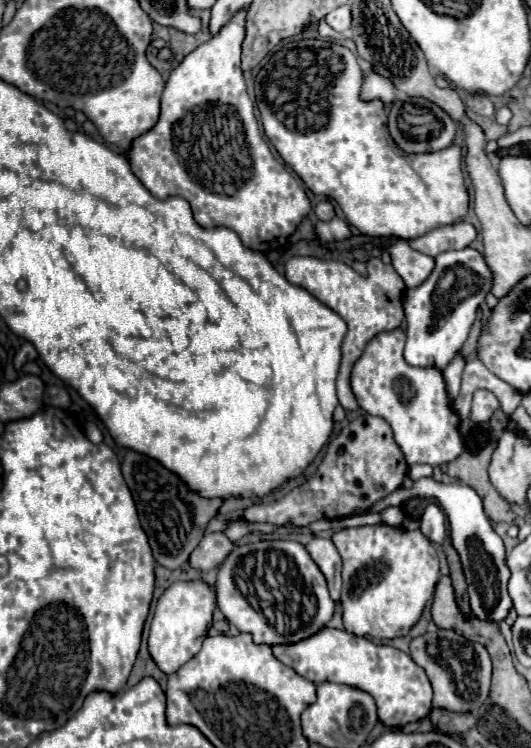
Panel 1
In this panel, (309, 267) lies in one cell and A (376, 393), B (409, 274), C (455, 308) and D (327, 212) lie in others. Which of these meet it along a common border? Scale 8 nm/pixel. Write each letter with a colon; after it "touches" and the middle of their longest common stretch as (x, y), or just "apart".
A: touches (358, 358)
B: touches (399, 275)
C: touches (402, 304)
D: apart

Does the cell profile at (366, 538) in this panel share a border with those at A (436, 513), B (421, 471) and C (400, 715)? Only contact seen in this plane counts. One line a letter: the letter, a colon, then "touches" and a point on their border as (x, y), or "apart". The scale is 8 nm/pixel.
A: touches (426, 535)
B: apart
C: touches (356, 634)

